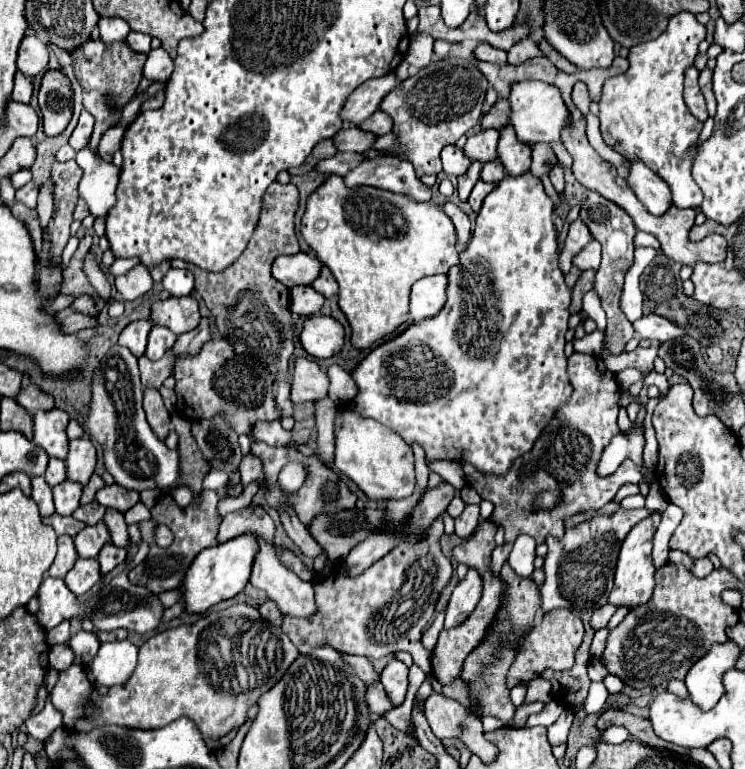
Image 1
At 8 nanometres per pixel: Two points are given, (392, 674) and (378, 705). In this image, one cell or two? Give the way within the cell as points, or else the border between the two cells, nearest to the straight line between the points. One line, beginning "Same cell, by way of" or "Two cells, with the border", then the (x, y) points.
Two cells, with the border (380, 683), (385, 687), (389, 700), (396, 707)

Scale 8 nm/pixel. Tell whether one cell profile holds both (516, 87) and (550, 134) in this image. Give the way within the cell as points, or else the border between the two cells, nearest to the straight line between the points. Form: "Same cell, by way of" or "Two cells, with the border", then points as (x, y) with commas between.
Same cell, by way of (538, 102)

